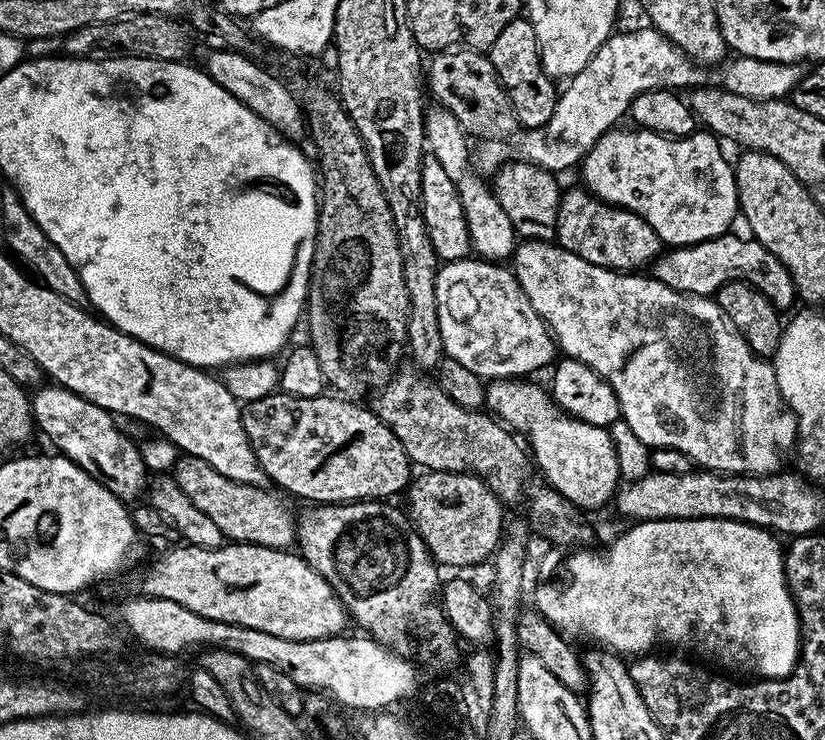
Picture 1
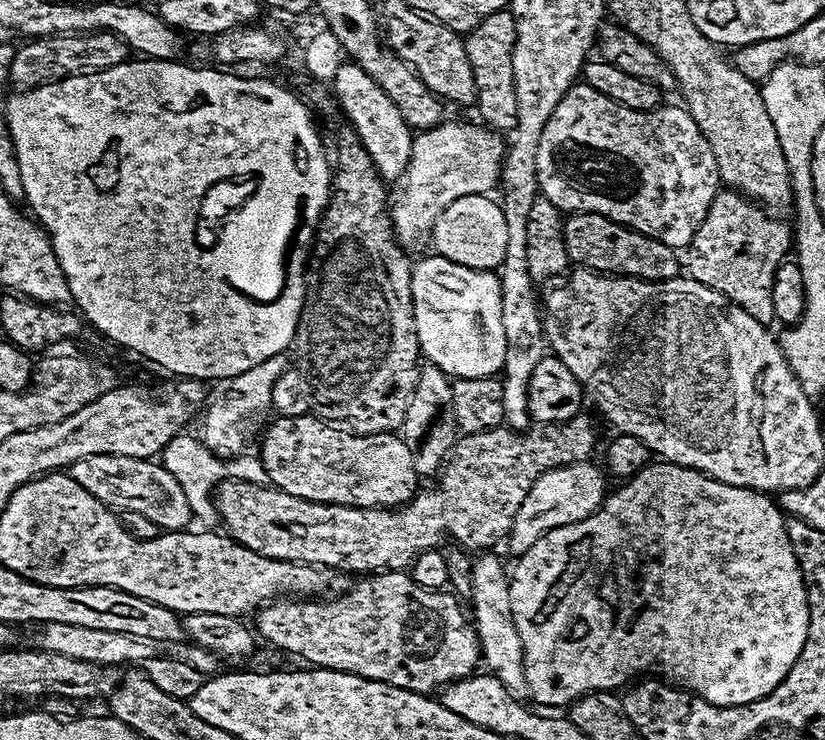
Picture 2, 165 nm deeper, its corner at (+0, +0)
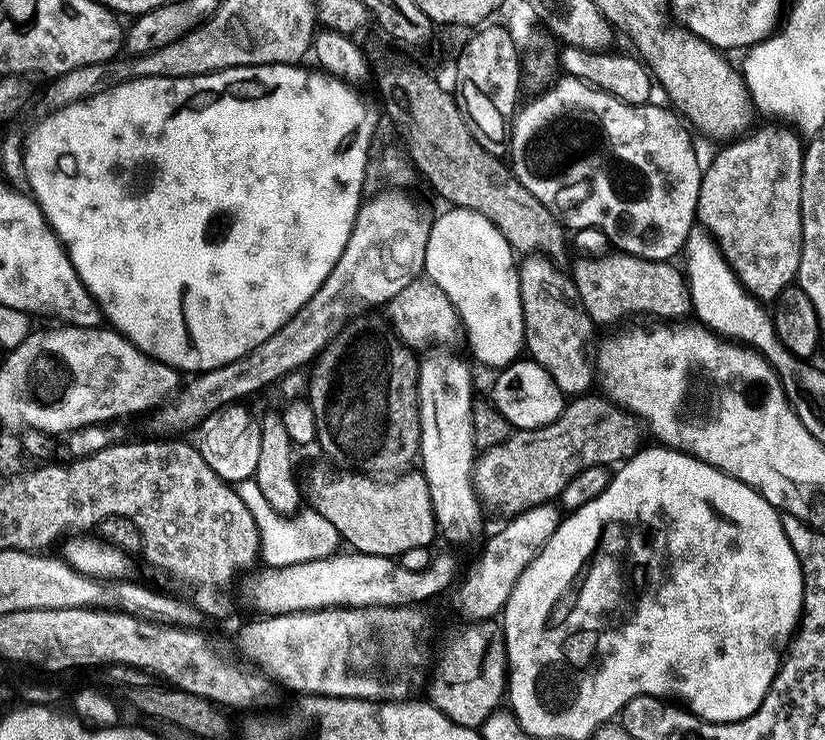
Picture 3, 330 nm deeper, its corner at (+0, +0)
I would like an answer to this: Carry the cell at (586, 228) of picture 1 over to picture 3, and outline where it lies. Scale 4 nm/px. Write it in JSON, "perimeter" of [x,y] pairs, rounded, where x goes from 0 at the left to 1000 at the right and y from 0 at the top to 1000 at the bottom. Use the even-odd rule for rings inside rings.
{"perimeter":[[[750,338],[741,339],[733,346],[708,346],[691,362],[697,399],[703,399],[702,409],[719,434],[747,432],[750,427],[764,422],[787,422],[788,426],[795,427],[790,430],[824,430],[828,428],[824,426],[829,420],[834,422],[839,416],[835,380],[823,361],[818,362],[818,355],[807,351],[784,351]]]}

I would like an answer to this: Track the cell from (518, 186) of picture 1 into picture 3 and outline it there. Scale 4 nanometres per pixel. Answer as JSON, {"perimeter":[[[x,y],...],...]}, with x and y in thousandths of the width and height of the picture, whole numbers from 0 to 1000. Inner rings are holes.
{"perimeter":[[[640,343],[629,353],[628,381],[635,426],[634,469],[639,480],[656,492],[667,511],[672,511],[685,536],[697,538],[712,531],[716,526],[713,523],[720,519],[715,481],[708,477],[708,469],[718,454],[720,434],[702,409],[688,407],[684,395],[695,393],[693,374],[674,357],[678,355],[664,343]]]}

